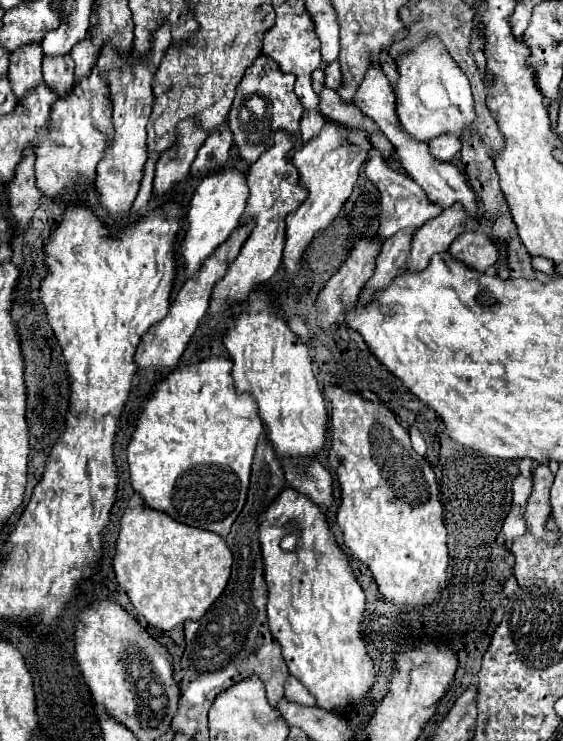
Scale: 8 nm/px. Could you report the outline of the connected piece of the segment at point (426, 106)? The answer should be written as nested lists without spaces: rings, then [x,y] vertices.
[[[428,36],[410,52],[394,58],[398,80],[394,84],[398,98],[398,118],[404,128],[418,140],[430,142],[432,138],[454,132],[464,134],[464,126],[474,122],[474,100],[466,74],[456,66],[440,38]]]

